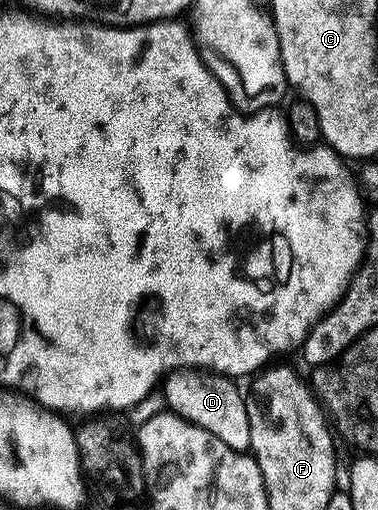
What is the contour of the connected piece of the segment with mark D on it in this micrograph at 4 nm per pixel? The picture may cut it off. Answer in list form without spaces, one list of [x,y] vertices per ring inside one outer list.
[[[185,369],[183,371],[173,371],[167,376],[162,383],[162,392],[164,391],[164,399],[167,410],[173,415],[180,415],[187,423],[198,425],[202,429],[206,429],[210,433],[214,433],[214,437],[218,437],[218,441],[226,441],[226,445],[230,445],[230,449],[235,451],[247,452],[250,448],[250,421],[246,417],[246,398],[245,392],[235,387],[233,380],[227,375],[217,375],[199,369]]]

